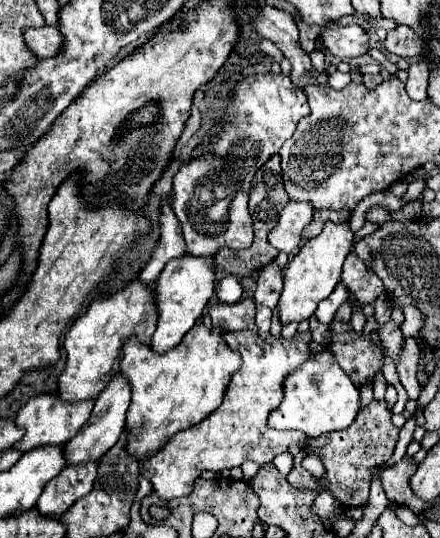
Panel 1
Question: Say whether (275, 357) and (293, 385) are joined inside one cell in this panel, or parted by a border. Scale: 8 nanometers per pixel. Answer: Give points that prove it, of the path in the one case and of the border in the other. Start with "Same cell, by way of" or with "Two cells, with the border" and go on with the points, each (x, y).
Two cells, with the border (269, 417), (270, 413), (282, 402), (284, 377), (287, 377), (288, 373), (300, 368), (302, 363), (313, 355)

